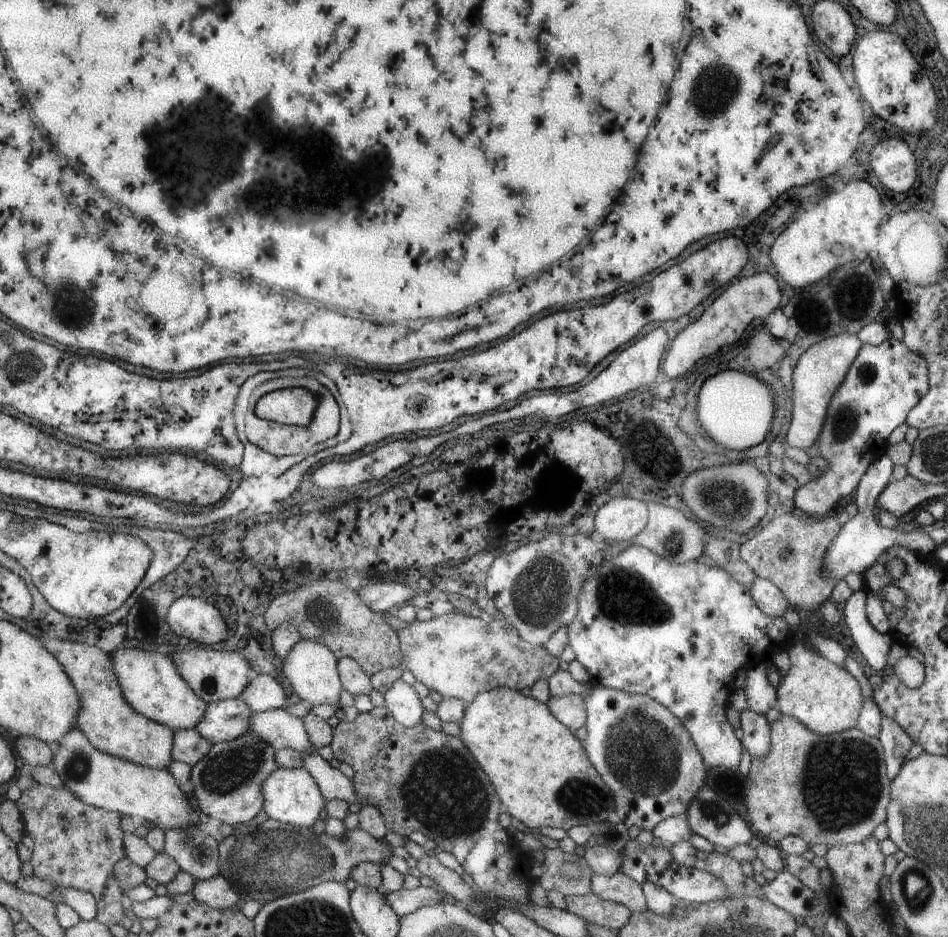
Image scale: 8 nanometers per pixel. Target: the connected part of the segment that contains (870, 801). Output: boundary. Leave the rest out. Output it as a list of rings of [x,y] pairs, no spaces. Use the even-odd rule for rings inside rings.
[[[783,715],[775,721],[769,722],[771,751],[763,759],[751,759],[751,766],[747,775],[748,786],[744,794],[744,806],[748,813],[750,830],[756,836],[769,844],[777,845],[788,835],[801,838],[809,847],[815,844],[823,844],[827,848],[835,844],[859,843],[873,833],[873,830],[886,820],[886,809],[890,802],[890,781],[886,776],[884,751],[879,740],[862,734],[857,728],[845,730],[831,735],[817,735],[804,728],[795,718]]]

